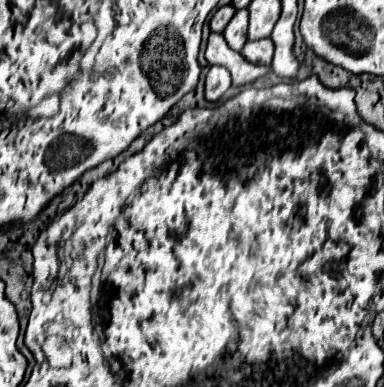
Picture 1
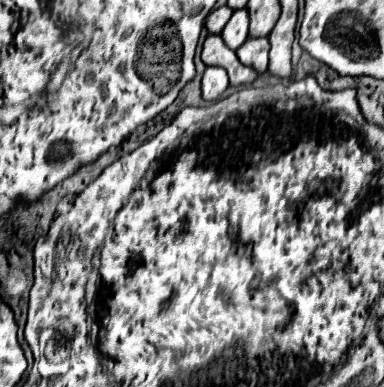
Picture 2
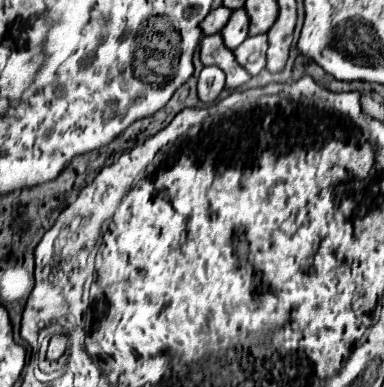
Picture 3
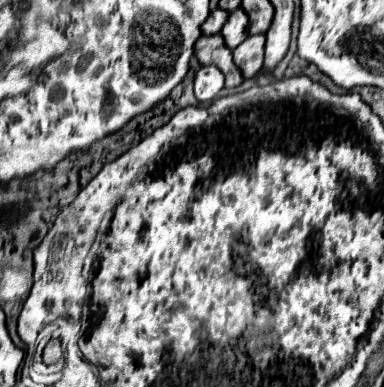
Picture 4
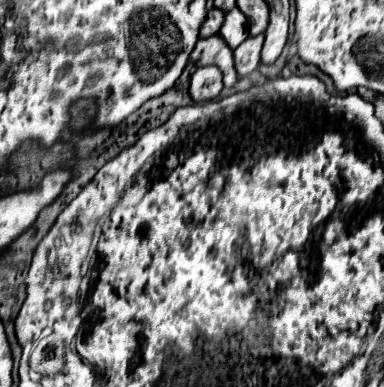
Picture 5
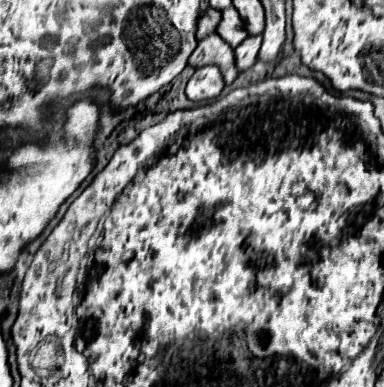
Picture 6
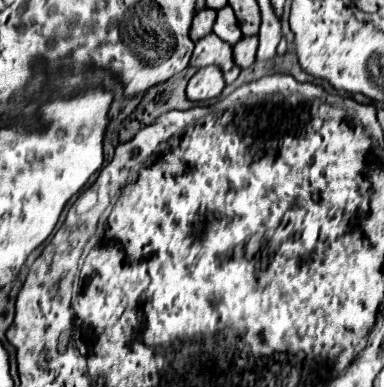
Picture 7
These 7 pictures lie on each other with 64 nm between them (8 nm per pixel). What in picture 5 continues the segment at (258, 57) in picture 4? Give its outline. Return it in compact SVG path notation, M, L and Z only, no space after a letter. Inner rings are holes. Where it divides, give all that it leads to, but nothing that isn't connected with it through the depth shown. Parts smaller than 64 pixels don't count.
M264 34L252 36L252 38L244 40L244 42L234 50L234 62L236 62L236 70L238 70L238 76L240 76L240 78L250 76L254 70L258 70L262 44L264 44Z

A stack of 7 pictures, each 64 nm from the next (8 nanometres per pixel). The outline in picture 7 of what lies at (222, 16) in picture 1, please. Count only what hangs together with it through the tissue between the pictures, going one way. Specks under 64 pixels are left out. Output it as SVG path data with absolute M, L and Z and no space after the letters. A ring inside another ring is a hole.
M204 8L200 12L196 12L196 20L192 22L192 40L200 40L204 36L208 36L212 32L212 26L216 22L216 10L212 8Z

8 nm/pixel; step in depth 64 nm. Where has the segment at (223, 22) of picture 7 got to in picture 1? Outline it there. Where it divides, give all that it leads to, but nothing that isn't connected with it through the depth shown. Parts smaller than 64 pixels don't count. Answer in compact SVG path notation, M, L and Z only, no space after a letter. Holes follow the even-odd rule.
M238 10L236 16L230 20L230 24L226 26L224 38L234 50L240 52L244 48L244 44L248 42L246 30L248 30L248 10Z

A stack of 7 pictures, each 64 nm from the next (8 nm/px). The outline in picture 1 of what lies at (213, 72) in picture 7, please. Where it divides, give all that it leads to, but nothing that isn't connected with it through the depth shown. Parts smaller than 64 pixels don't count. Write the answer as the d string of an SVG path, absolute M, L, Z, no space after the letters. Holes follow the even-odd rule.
M212 66L206 76L206 100L218 102L228 88L230 88L228 72L220 66Z

